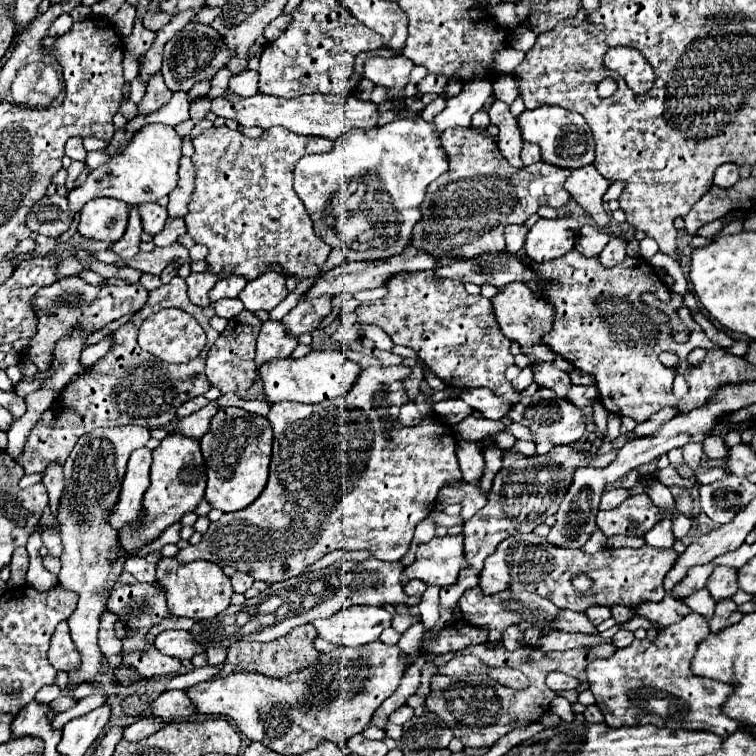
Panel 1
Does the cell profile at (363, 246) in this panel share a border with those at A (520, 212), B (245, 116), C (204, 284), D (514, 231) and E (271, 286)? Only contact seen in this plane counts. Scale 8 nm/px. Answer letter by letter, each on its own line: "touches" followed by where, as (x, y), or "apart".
A: touches (424, 199)
B: touches (355, 128)
C: apart
D: apart
E: apart

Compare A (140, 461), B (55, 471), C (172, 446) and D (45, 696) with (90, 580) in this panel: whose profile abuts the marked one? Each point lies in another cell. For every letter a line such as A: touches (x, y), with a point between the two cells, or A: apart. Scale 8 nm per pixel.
A: touches (120, 488)
B: touches (62, 489)
C: touches (118, 542)
D: touches (55, 698)

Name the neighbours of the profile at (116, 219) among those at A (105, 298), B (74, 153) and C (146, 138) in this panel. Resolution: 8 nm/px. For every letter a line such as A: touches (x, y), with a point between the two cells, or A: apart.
A: apart
B: apart
C: touches (106, 196)

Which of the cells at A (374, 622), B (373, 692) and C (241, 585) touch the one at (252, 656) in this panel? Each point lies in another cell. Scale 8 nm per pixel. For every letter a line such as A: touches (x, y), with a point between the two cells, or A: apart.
A: touches (314, 628)
B: touches (272, 676)
C: apart

